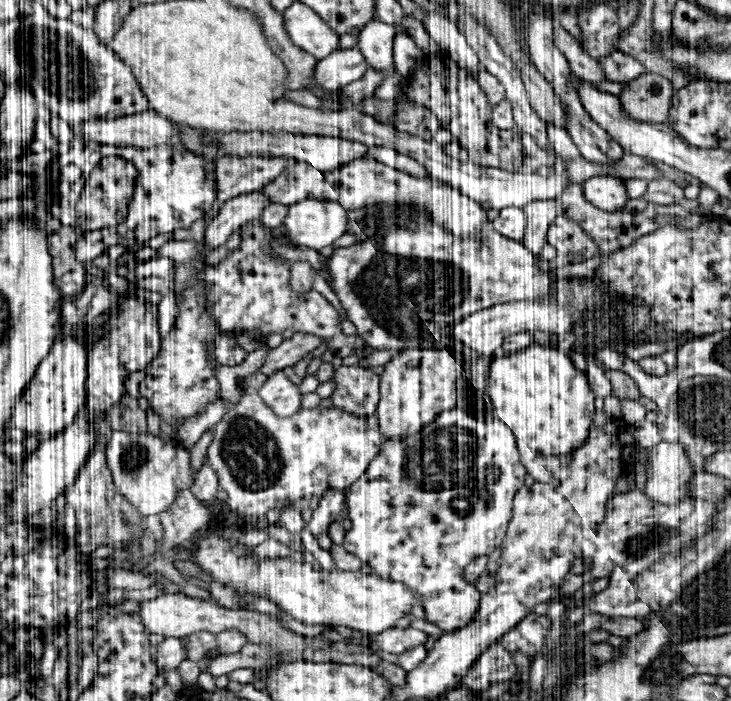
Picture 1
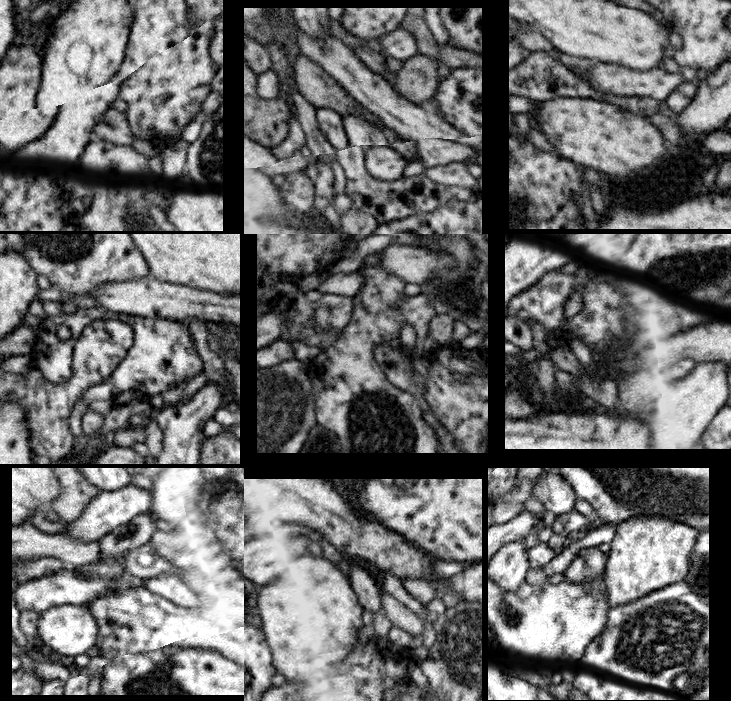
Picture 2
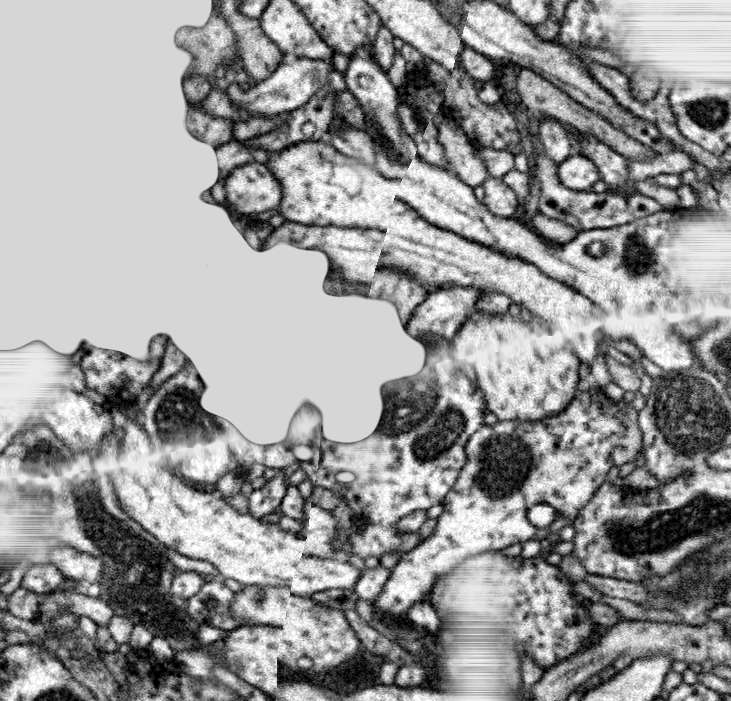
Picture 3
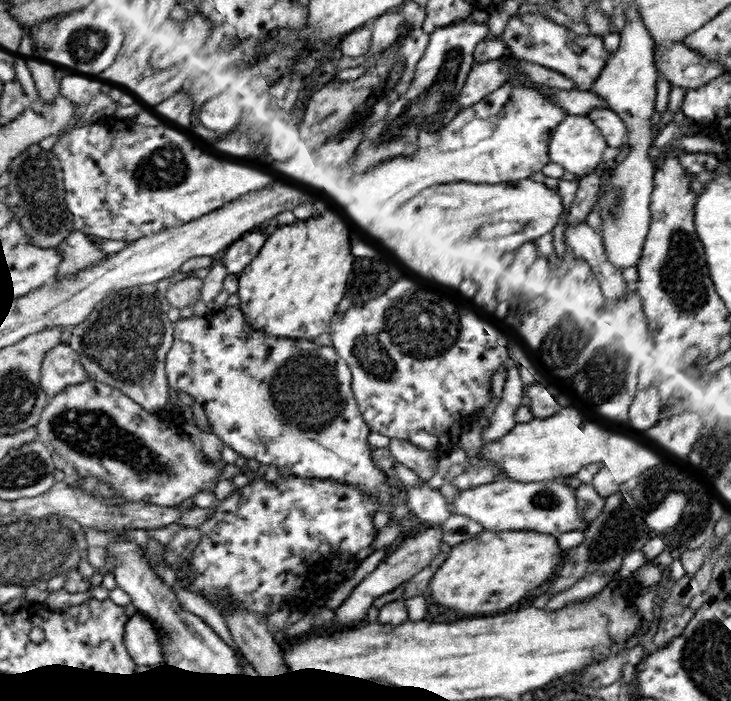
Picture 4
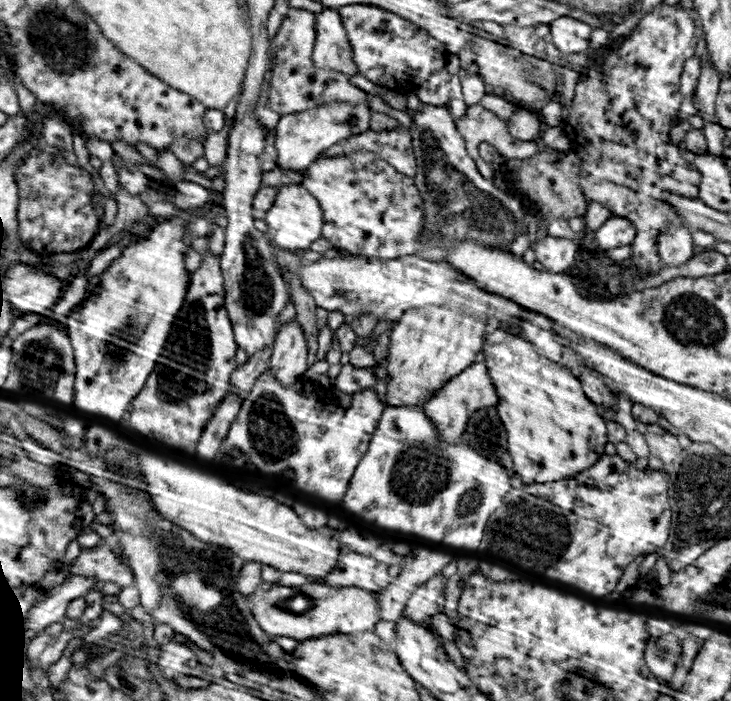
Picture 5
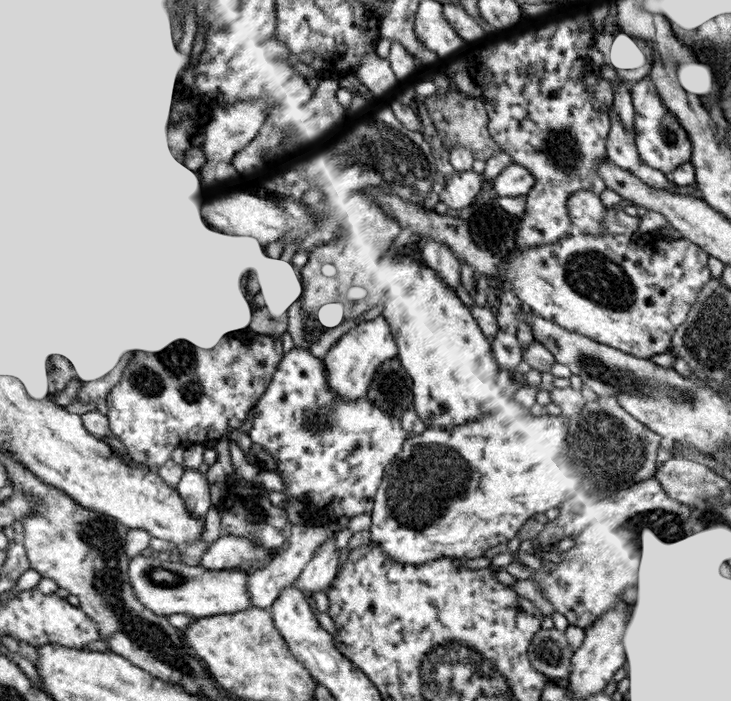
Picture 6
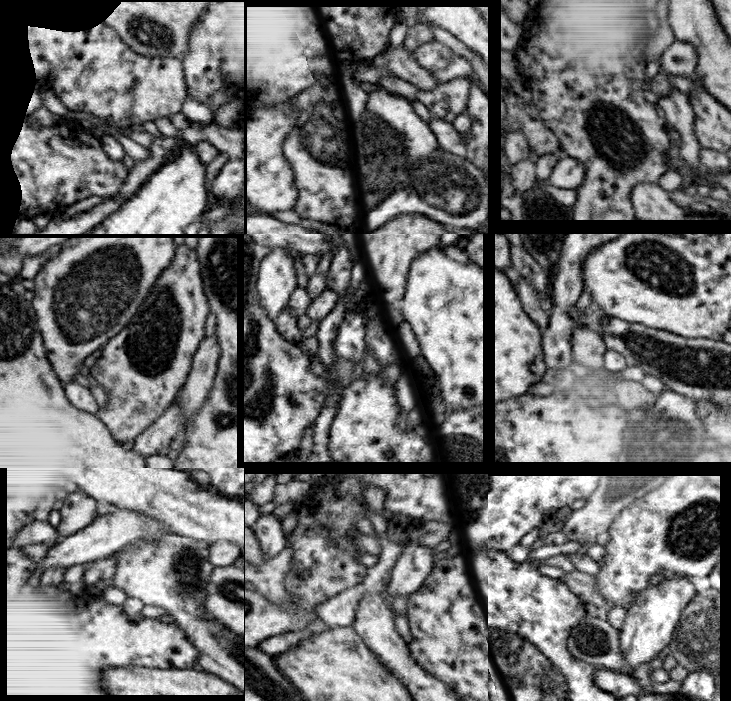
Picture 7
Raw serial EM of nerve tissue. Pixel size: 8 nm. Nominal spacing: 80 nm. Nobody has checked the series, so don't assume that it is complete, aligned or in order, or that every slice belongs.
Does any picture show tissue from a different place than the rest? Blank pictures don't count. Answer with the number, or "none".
none

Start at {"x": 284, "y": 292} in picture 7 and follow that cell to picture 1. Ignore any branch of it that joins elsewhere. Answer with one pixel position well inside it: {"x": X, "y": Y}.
{"x": 281, "y": 396}

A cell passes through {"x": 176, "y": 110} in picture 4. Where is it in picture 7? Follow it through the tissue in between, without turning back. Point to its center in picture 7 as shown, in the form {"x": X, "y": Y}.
{"x": 651, "y": 203}

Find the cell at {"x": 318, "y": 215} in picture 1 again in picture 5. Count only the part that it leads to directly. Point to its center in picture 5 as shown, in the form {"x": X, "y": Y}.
{"x": 294, "y": 221}

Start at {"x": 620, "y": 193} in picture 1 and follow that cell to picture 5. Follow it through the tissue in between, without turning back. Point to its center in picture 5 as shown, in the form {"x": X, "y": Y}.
{"x": 615, "y": 233}

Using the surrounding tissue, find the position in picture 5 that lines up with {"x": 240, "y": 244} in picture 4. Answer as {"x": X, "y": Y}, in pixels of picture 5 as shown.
{"x": 607, "y": 394}

